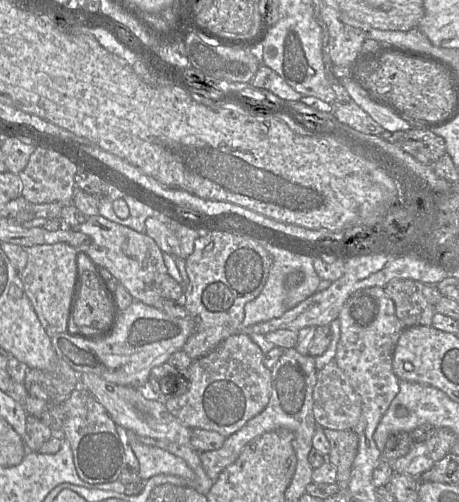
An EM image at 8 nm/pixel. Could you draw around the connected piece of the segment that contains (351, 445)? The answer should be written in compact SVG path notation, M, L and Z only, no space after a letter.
M324 428L324 434L330 443L330 453L327 459L337 469L337 483L347 485L358 452L358 435L353 430L329 428Z

